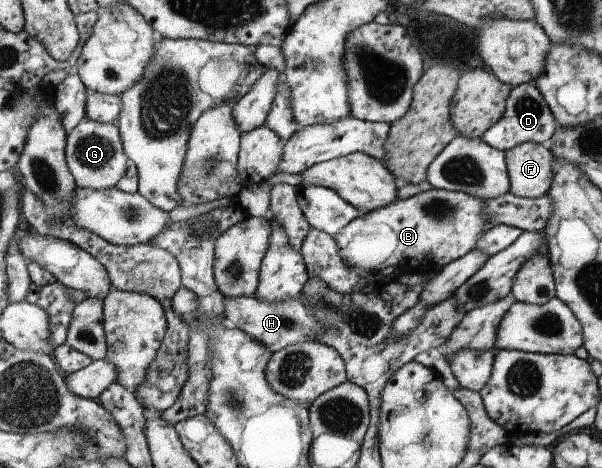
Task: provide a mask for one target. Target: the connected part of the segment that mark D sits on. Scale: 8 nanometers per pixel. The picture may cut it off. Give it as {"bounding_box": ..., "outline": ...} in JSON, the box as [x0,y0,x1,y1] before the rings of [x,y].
{"bounding_box":[482,83,560,154],"outline":[[[523,83],[513,89],[505,116],[482,136],[482,140],[506,154],[512,148],[528,142],[549,144],[554,132],[557,132],[558,124],[560,122],[555,118],[541,90],[534,83]]]}

